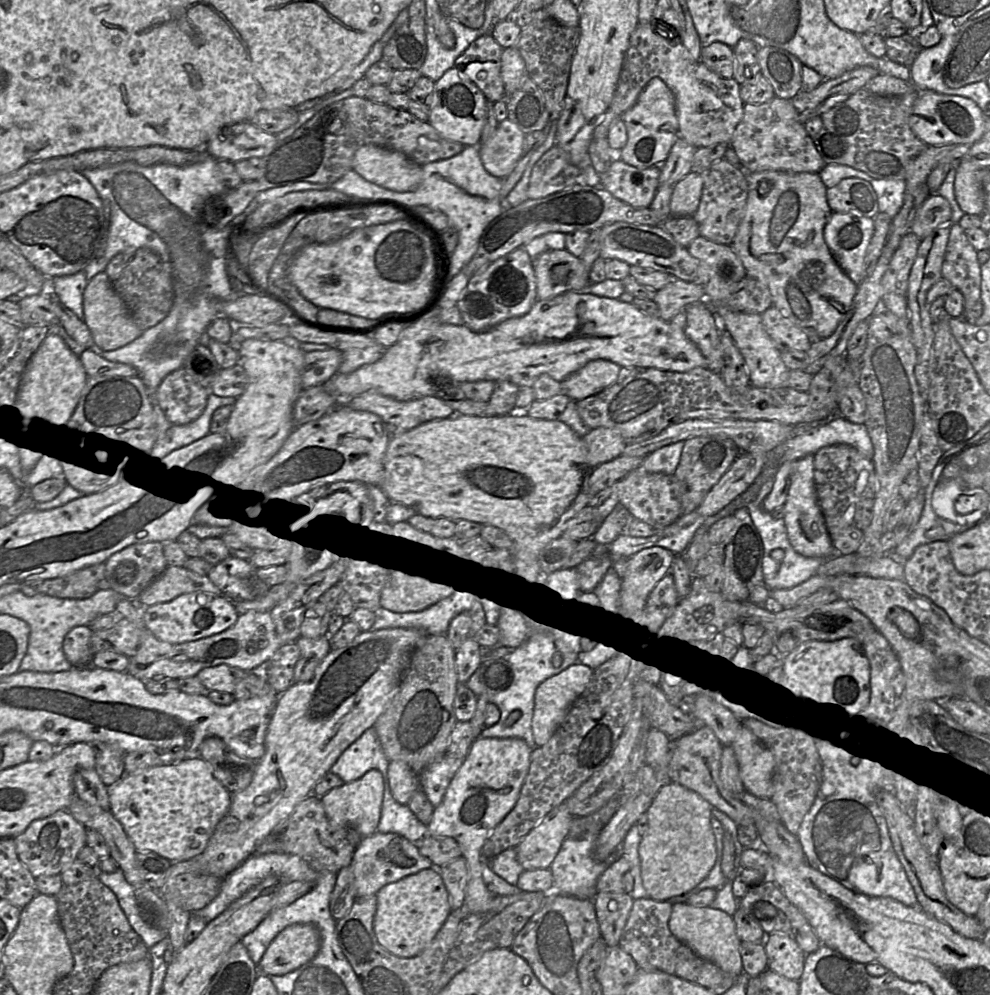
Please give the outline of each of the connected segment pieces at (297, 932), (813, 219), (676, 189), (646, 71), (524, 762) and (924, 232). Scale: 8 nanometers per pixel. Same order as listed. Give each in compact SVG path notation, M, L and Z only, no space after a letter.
M311 924L284 928L267 948L258 968L265 975L284 975L309 962L318 953L321 937Z
M730 146L723 158L732 165L742 168L748 174L746 206L731 244L746 270L746 274L769 289L772 305L784 317L803 329L814 329L821 339L828 338L850 310L858 285L840 268L824 240L824 227L833 213L827 202L827 187L817 173L750 172L742 166L737 154Z
M691 171L673 186L671 216L692 216L698 209L703 189L702 171Z
M652 22L638 23L631 34L609 108L621 117L637 102L644 87L655 77L662 79L674 94L679 137L695 148L730 143L736 126L743 117L741 85L733 77L721 77L701 60L694 60L682 42L671 43Z
M484 738L473 742L452 778L441 803L433 810L427 834L455 839L473 870L483 865L481 848L491 831L515 805L529 770L532 750L521 738Z
M931 193L916 211L910 231L922 240L934 229L952 223L951 215L949 202L938 193Z

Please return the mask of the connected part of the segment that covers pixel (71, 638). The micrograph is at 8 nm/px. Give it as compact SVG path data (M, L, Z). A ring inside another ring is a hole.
M89 625L72 628L64 637L63 652L73 668L89 666L92 660L91 637L93 630Z

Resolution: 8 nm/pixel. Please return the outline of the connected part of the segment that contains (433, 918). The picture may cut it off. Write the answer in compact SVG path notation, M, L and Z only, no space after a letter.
M426 868L383 886L377 893L374 933L379 944L399 957L414 957L433 940L452 911L437 868Z

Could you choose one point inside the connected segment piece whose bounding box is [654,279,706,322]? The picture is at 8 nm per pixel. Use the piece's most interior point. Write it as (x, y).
(677, 295)

